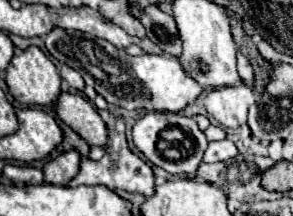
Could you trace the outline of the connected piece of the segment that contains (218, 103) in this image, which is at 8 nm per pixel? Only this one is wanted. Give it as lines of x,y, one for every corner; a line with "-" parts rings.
244,82
236,87
212,89
204,99
204,109
222,127
244,125
250,105
254,105
254,90

